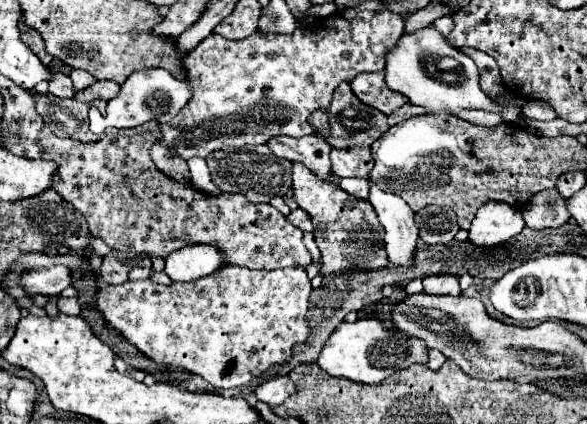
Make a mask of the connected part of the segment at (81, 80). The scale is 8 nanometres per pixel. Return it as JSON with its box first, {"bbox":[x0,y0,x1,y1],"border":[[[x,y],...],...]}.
{"bbox":[70,69,96,91],"border":[[[72,69],[70,79],[74,83],[74,91],[82,91],[82,89],[86,89],[88,85],[92,85],[96,81],[96,77],[92,73],[84,71],[84,69]]]}

